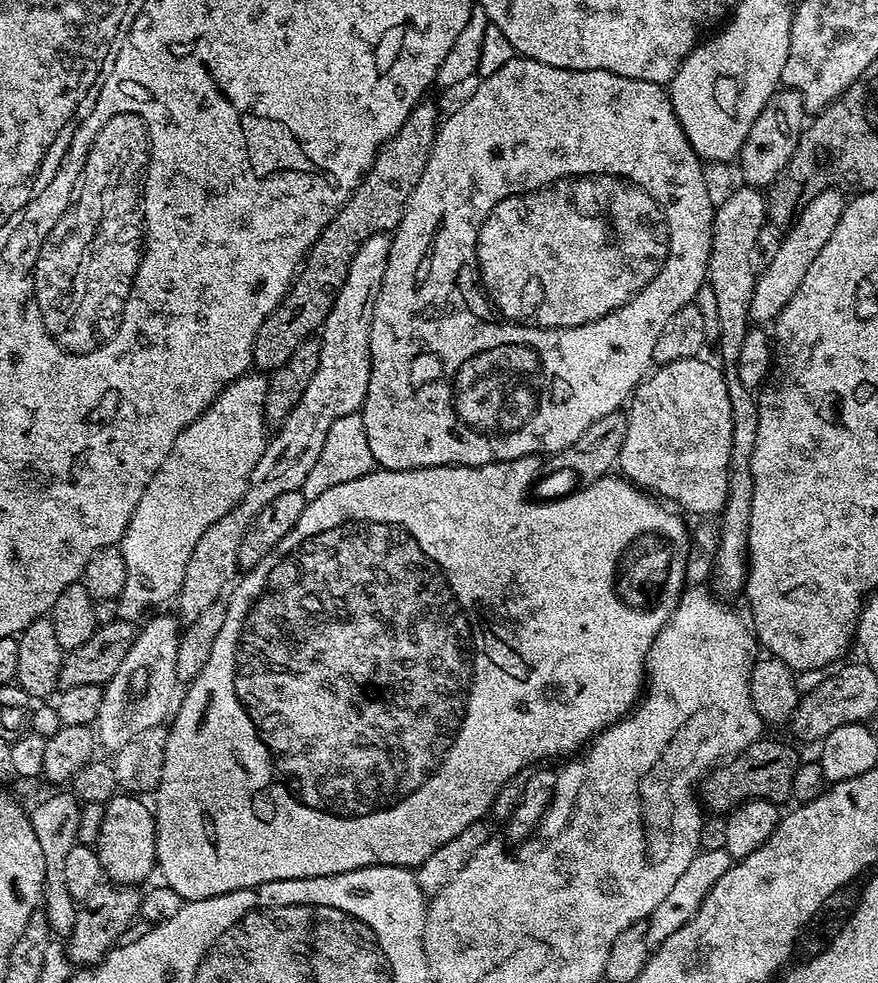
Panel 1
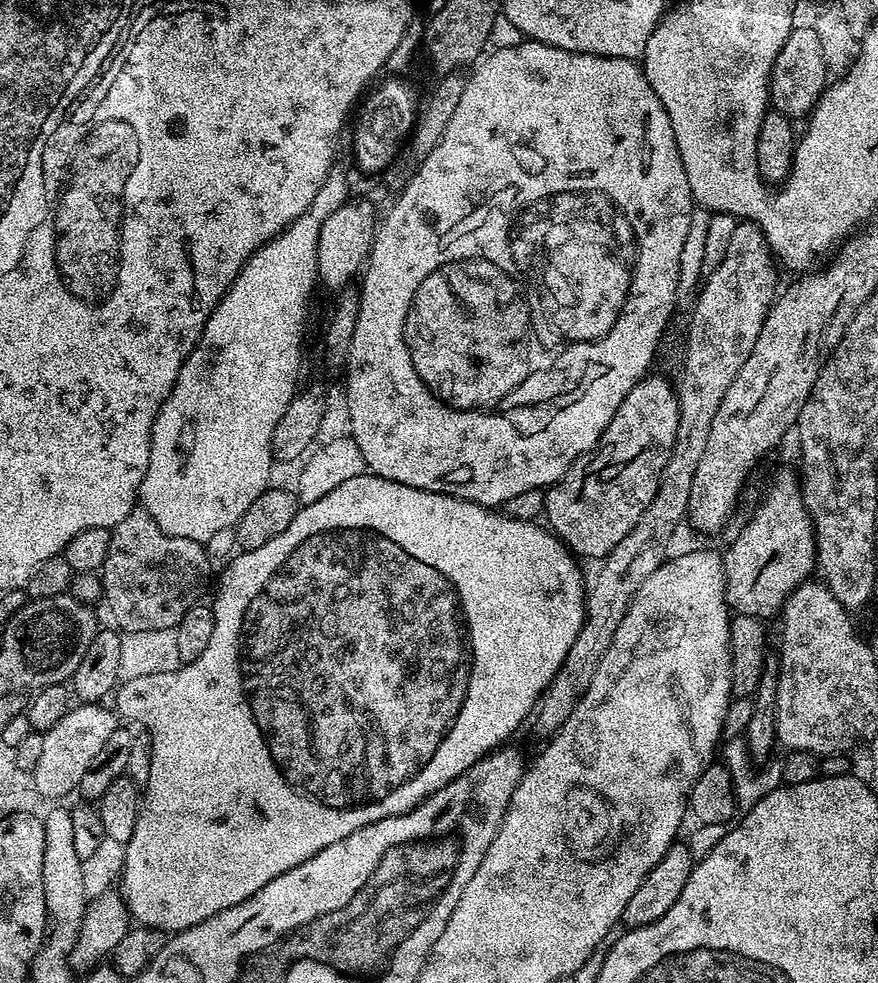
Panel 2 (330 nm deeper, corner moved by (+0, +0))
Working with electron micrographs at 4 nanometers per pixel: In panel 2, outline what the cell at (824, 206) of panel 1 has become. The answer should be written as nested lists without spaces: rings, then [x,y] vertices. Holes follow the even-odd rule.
[[[751,222],[737,223],[734,235],[730,238],[730,246],[726,250],[726,258],[722,258],[722,262],[718,262],[718,270],[714,270],[714,274],[703,281],[699,289],[700,297],[699,292],[695,297],[697,300],[692,308],[692,321],[688,324],[684,373],[681,374],[680,384],[676,388],[680,417],[674,450],[660,475],[654,502],[650,502],[650,506],[642,510],[638,522],[634,522],[634,530],[630,530],[630,534],[626,534],[626,538],[622,538],[622,542],[618,542],[618,546],[614,546],[614,550],[603,557],[601,564],[604,565],[601,566],[596,581],[587,589],[584,621],[578,630],[578,638],[574,638],[570,654],[566,654],[555,678],[538,701],[536,728],[544,738],[555,736],[566,718],[574,714],[574,706],[578,706],[582,694],[590,690],[590,682],[594,679],[606,650],[610,649],[614,634],[626,618],[642,584],[669,555],[668,543],[671,542],[680,520],[682,524],[688,515],[694,470],[698,470],[698,462],[702,462],[702,454],[706,451],[714,414],[718,414],[718,406],[722,406],[726,390],[734,386],[738,370],[746,366],[746,358],[750,358],[754,342],[758,342],[758,334],[762,334],[764,319],[776,302],[776,268],[778,269],[777,261],[760,227]]]

